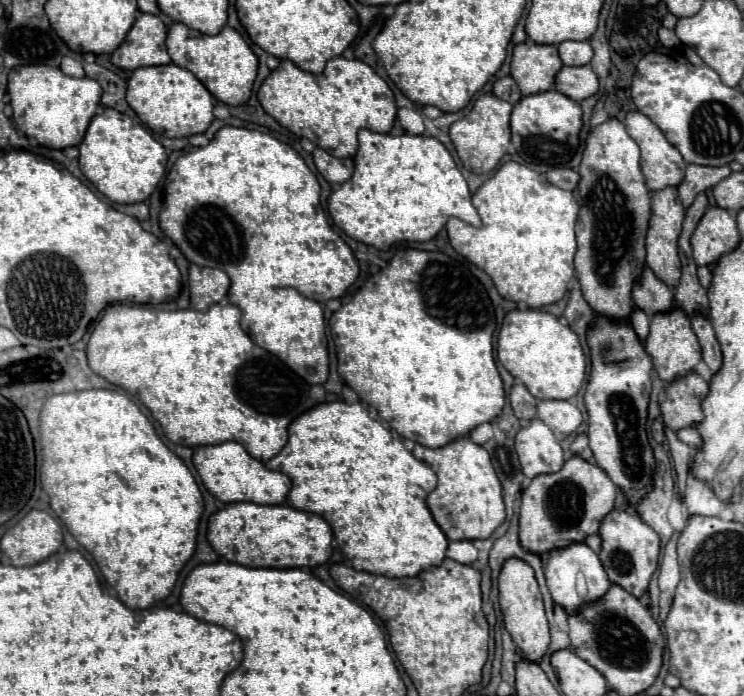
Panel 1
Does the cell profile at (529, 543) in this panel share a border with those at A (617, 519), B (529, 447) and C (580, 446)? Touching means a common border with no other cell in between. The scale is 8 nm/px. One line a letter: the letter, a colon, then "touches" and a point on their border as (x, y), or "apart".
A: touches (604, 519)
B: touches (547, 473)
C: touches (582, 458)

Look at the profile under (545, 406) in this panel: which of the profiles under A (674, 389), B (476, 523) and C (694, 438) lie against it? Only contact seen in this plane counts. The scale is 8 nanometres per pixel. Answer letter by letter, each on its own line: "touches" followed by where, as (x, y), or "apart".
A: apart
B: apart
C: apart

